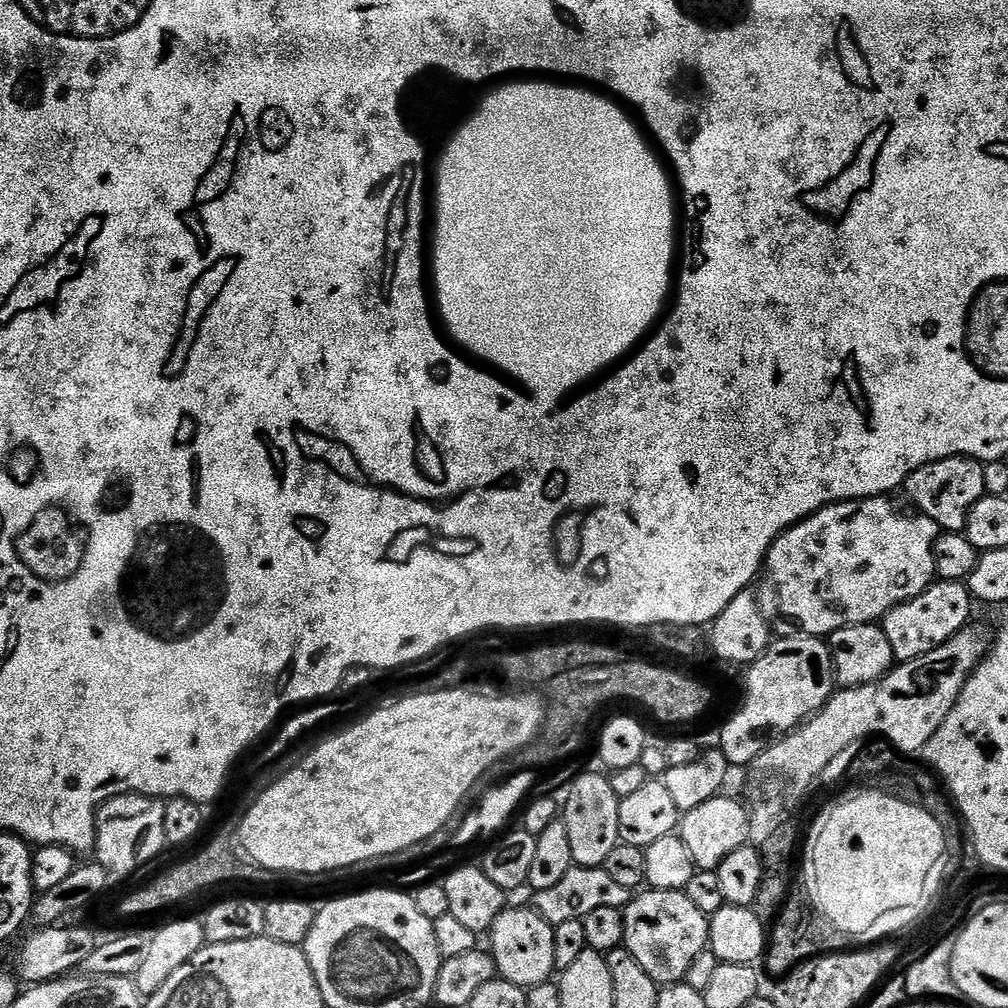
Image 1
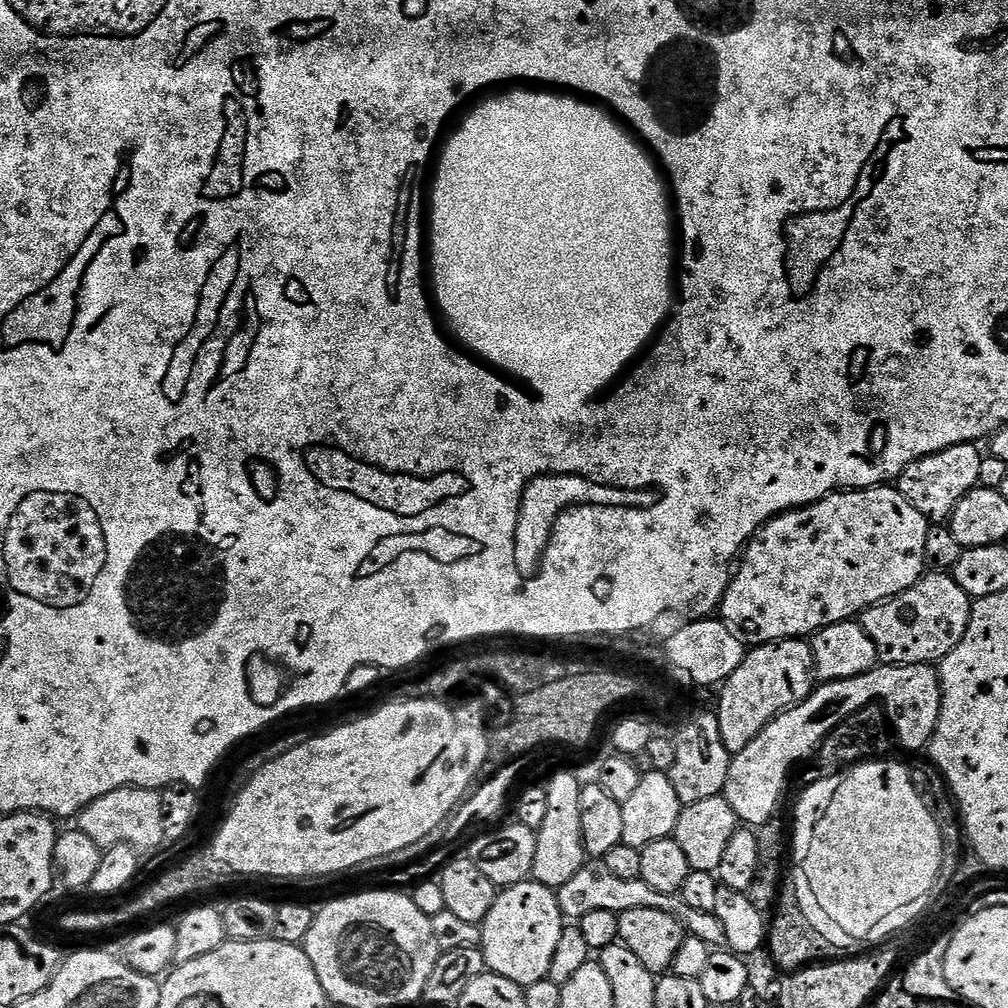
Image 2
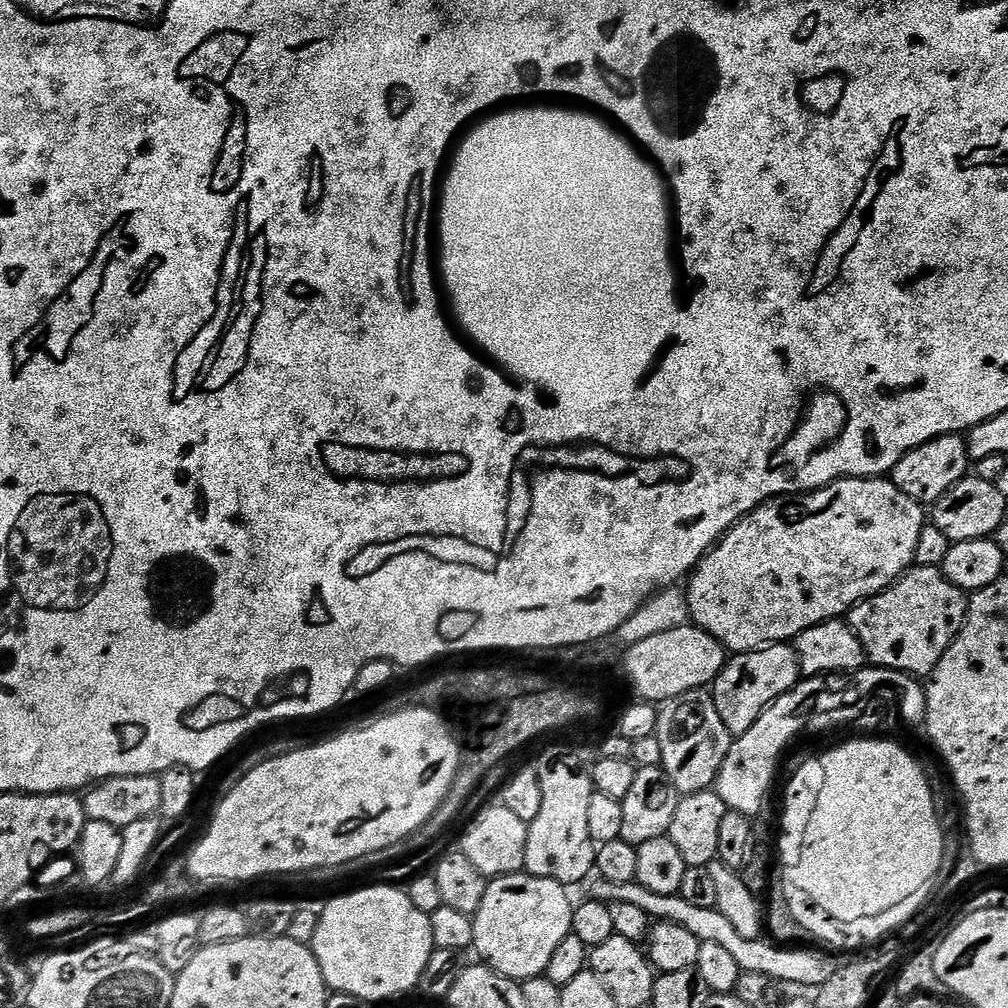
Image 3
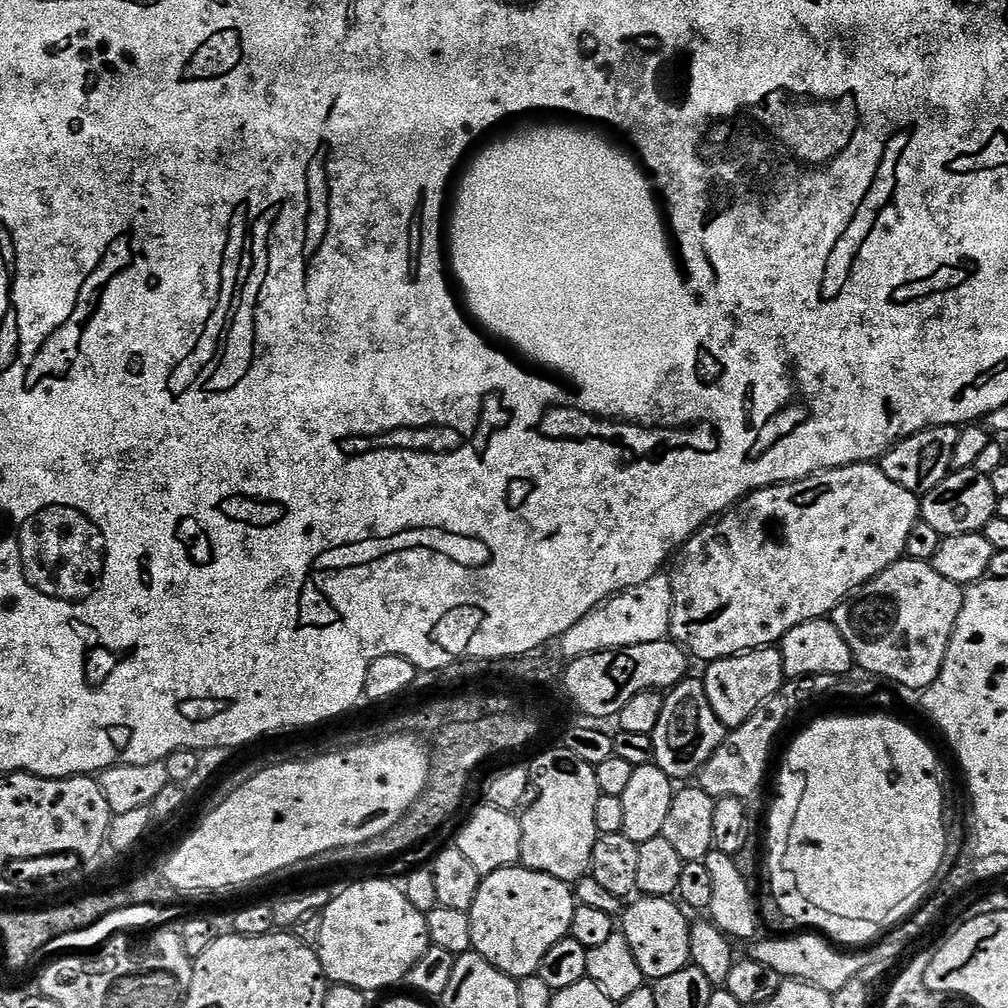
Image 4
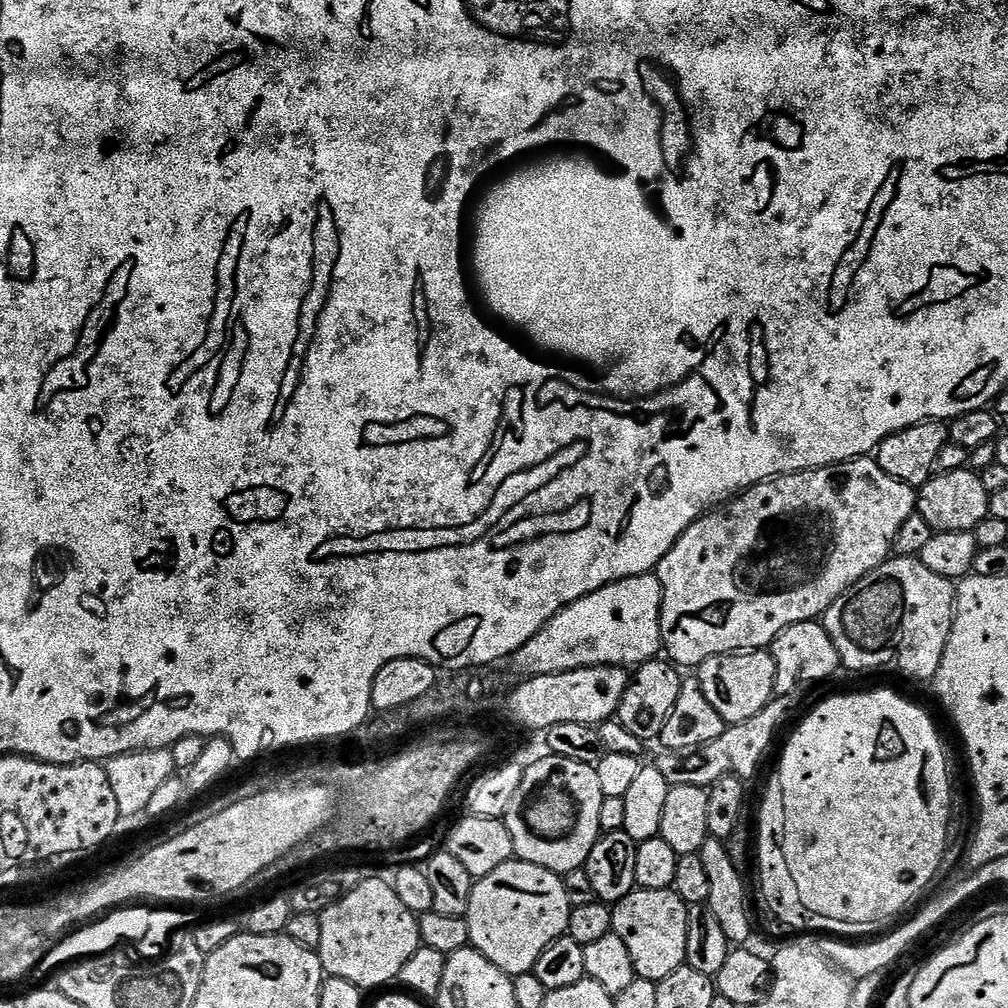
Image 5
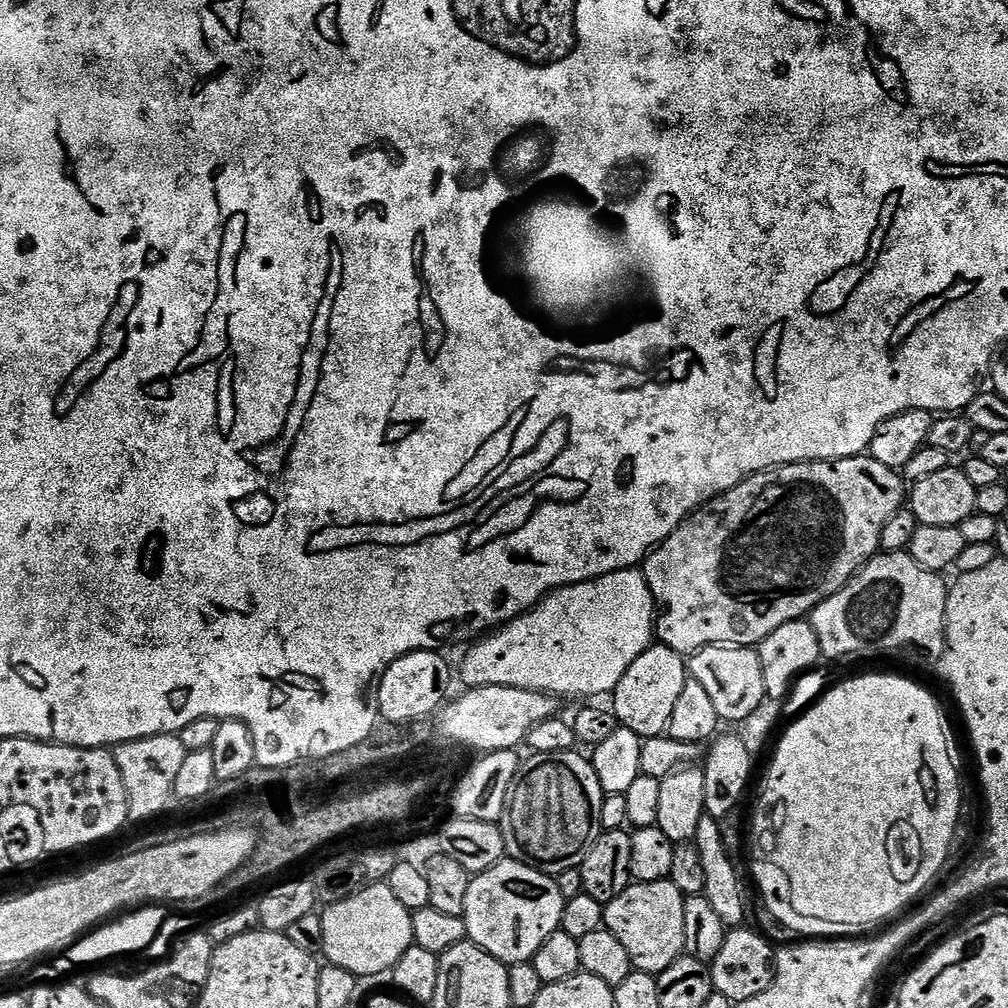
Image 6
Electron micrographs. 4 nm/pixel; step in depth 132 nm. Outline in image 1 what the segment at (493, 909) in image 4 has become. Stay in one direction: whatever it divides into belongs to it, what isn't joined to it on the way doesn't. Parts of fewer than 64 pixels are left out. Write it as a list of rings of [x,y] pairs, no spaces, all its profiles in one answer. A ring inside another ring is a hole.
[[[505,907],[494,922],[490,933],[490,951],[496,959],[496,971],[503,979],[519,988],[529,989],[536,984],[546,984],[556,972],[554,962],[554,925],[536,913],[535,907]]]

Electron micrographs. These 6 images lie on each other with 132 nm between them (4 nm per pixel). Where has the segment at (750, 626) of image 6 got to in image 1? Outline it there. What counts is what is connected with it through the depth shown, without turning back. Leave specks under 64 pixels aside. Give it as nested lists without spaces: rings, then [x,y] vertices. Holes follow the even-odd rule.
[[[867,496],[865,500],[841,500],[838,504],[829,504],[827,508],[821,508],[807,520],[802,520],[800,523],[792,525],[791,528],[784,529],[777,536],[766,557],[766,576],[768,572],[768,584],[772,587],[773,594],[776,595],[776,608],[780,611],[781,629],[779,631],[781,633],[827,638],[834,630],[842,630],[842,626],[847,624],[874,624],[883,621],[884,615],[894,606],[914,599],[933,584],[936,580],[934,542],[942,535],[938,522],[930,522],[930,518],[919,514],[907,516],[906,513],[899,512],[888,500],[891,499],[884,496]]]

